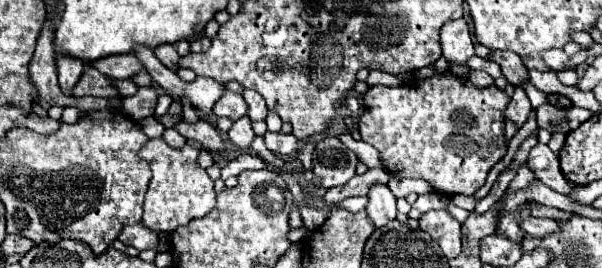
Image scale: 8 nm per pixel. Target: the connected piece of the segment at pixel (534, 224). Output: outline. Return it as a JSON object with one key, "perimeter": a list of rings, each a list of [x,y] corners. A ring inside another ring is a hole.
{"perimeter":[[[527,217],[521,221],[521,229],[529,233],[531,237],[547,237],[553,235],[561,229],[561,223],[555,219],[537,219],[537,217]]]}

